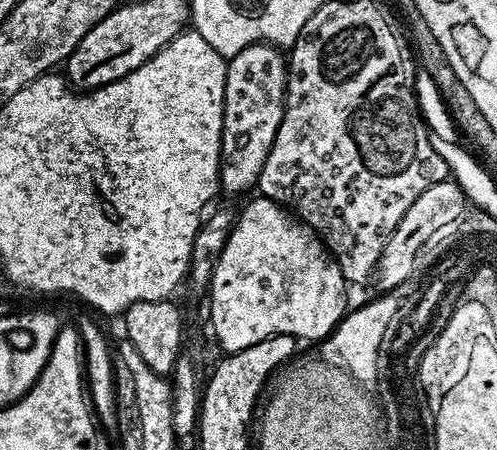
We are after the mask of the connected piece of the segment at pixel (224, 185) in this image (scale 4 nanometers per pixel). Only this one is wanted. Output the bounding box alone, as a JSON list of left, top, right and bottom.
[220,43,289,197]

